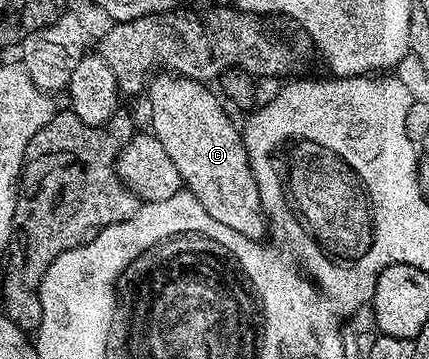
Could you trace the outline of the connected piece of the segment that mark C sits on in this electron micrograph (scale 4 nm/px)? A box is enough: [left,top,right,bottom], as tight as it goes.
[146,75,266,241]

